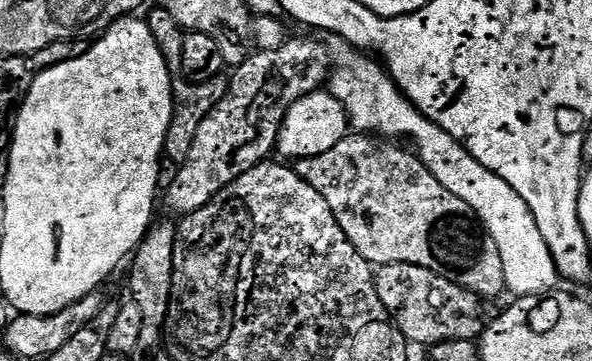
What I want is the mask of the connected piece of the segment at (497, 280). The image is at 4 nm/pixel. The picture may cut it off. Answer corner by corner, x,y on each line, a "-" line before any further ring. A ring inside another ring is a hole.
350,133
345,136
335,149
327,149
327,153
319,153
314,159
298,159
295,163
297,176
327,205
331,205
331,213
335,213
335,221
339,221
339,229
347,233
347,241
355,245
355,249
370,265
378,268
392,263
419,265
423,269
431,269
439,277
447,277
455,285
459,285
489,301
496,295
505,295
507,288
503,277
503,257
499,257
499,248
491,233
481,224
478,217
467,205
467,201
459,201
455,193
447,193
439,181
435,181
435,173
423,165
423,161
412,150
404,151
404,146
380,147
376,138
365,133

